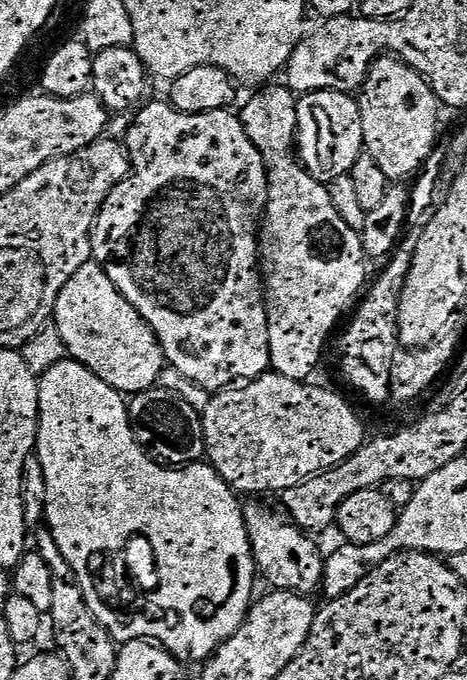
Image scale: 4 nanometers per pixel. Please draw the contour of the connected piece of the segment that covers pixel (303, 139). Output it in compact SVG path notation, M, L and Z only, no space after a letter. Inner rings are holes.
M319 90L304 94L298 102L297 149L300 161L321 184L349 175L363 153L362 116L357 99L347 92Z

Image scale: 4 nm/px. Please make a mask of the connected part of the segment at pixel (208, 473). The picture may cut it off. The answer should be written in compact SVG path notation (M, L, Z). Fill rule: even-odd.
M71 358L64 360L62 364L53 365L39 377L40 418L34 449L35 459L40 459L40 468L44 471L44 488L48 491L44 496L44 516L52 527L52 540L56 543L61 558L72 567L72 572L76 575L75 583L83 592L92 616L114 641L151 640L164 647L167 652L171 652L181 662L207 661L213 653L231 641L232 636L243 626L249 608L254 603L252 587L255 586L256 580L258 581L258 573L256 560L252 557L252 547L248 541L248 531L244 525L241 501L236 501L237 493L232 485L208 462L197 462L187 466L165 466L149 456L145 445L136 439L130 408L120 391L102 382L102 378L94 375L84 364L79 364ZM111 607L121 608L126 615L132 616L132 620L123 620Z

